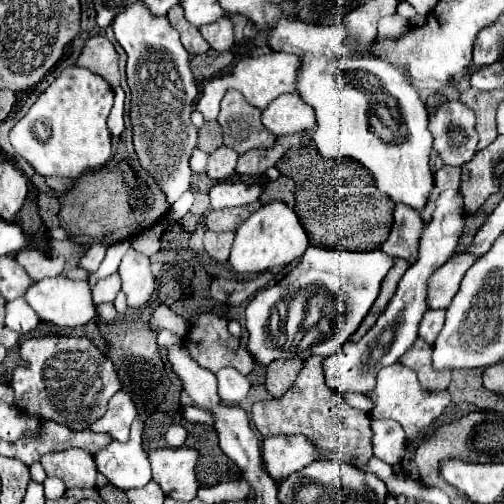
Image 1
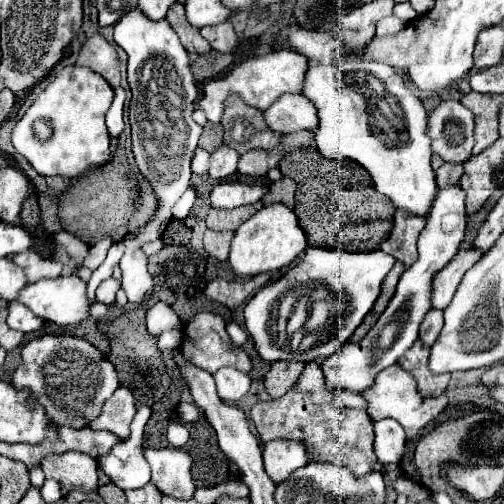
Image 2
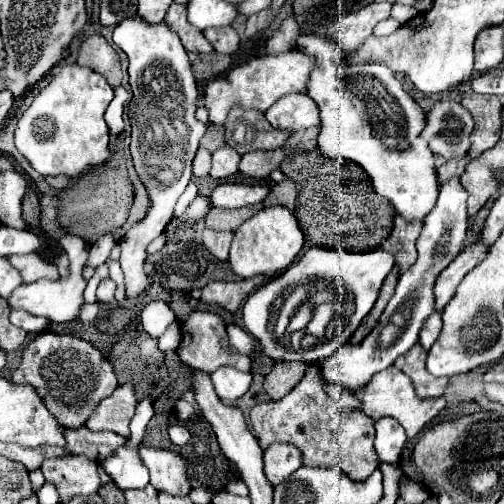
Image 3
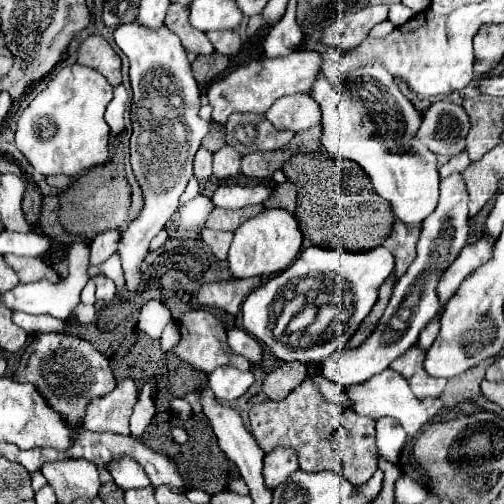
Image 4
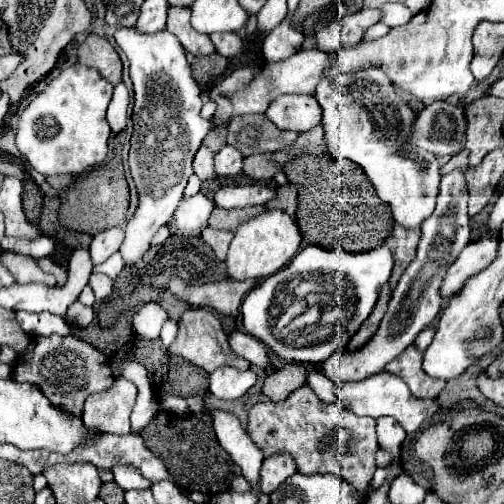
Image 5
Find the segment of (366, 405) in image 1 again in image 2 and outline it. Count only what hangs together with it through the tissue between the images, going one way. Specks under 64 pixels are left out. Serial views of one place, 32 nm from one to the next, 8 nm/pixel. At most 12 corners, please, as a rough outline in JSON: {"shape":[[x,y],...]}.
{"shape":[[330,388],[346,408],[366,408],[366,402],[360,394],[338,392]]}

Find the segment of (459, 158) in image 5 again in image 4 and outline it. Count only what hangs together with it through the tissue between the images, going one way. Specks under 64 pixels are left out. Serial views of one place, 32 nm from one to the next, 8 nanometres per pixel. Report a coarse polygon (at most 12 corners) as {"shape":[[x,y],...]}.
{"shape":[[468,152],[450,158],[440,166],[440,176],[464,172],[470,164]]}

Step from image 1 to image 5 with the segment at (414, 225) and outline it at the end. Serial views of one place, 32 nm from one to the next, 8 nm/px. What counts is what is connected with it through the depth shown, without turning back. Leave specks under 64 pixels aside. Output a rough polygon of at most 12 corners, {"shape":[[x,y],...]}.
{"shape":[[394,224],[384,242],[394,254],[390,288],[414,260],[420,230]]}

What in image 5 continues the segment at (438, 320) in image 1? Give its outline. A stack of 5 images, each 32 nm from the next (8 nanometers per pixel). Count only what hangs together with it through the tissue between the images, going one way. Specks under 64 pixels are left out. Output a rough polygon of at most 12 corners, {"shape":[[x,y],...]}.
{"shape":[[434,328],[422,330],[414,346],[424,352],[434,338]]}

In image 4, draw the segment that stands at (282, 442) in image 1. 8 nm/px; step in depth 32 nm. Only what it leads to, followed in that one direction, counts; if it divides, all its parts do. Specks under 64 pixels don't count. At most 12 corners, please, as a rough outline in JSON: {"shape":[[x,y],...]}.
{"shape":[[296,452],[264,456],[264,486],[274,490],[296,470]]}

